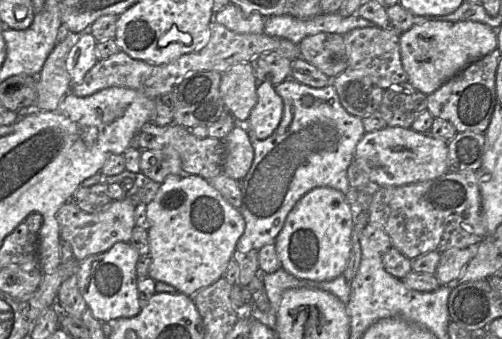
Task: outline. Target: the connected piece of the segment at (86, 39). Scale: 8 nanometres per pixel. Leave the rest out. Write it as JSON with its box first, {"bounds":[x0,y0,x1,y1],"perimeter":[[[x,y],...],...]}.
{"bounds":[66,31,98,88],"perimeter":[[[85,31],[68,52],[66,69],[71,78],[71,88],[72,85],[80,83],[86,73],[98,62],[96,43],[94,36]]]}

